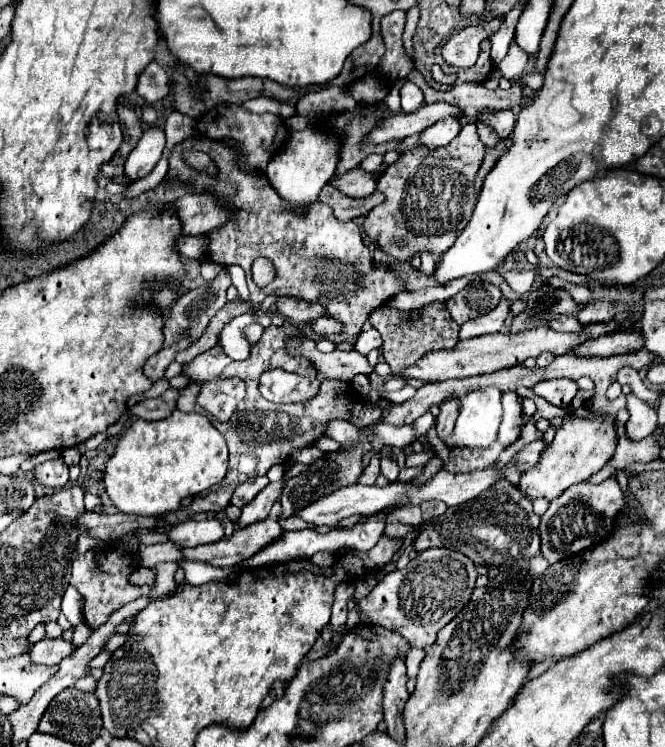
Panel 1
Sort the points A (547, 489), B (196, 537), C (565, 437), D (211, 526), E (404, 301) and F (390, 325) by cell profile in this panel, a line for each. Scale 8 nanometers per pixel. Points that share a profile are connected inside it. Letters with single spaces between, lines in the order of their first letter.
A C
B D
E
F

